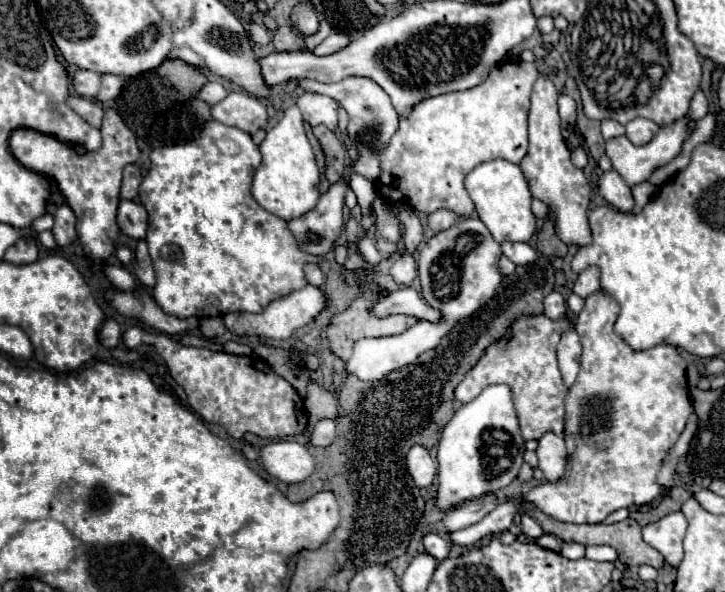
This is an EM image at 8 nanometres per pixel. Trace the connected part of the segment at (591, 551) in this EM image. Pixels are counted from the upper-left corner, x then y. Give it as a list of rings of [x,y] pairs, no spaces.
[[[587,546],[585,552],[587,552],[587,558],[595,562],[615,562],[617,560],[617,552],[611,546]]]

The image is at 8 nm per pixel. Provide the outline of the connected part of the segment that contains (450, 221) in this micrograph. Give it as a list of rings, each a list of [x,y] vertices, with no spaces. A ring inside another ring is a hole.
[[[437,210],[437,212],[429,214],[429,226],[433,232],[441,232],[445,228],[451,228],[457,222],[459,222],[459,216],[451,210]]]

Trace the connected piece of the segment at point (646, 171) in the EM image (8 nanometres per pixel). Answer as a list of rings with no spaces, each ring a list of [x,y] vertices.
[[[689,118],[677,120],[677,122],[669,124],[669,126],[663,126],[663,128],[657,132],[657,136],[655,136],[649,144],[643,144],[643,146],[631,144],[631,142],[627,140],[627,136],[611,138],[611,140],[607,140],[607,144],[605,144],[605,154],[609,156],[613,168],[619,172],[619,176],[625,180],[625,184],[629,184],[629,186],[633,188],[635,184],[645,182],[645,180],[651,176],[651,172],[653,172],[655,168],[665,166],[667,162],[671,162],[671,160],[681,152],[681,144],[683,144],[683,140],[689,136],[687,122],[689,122]]]

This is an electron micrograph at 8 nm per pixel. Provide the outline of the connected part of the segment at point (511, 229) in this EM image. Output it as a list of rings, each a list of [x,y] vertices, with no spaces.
[[[501,158],[483,162],[473,172],[469,172],[469,176],[465,178],[465,188],[475,202],[479,220],[489,228],[497,242],[529,242],[537,228],[537,218],[531,212],[533,196],[529,192],[529,184],[517,164]]]

